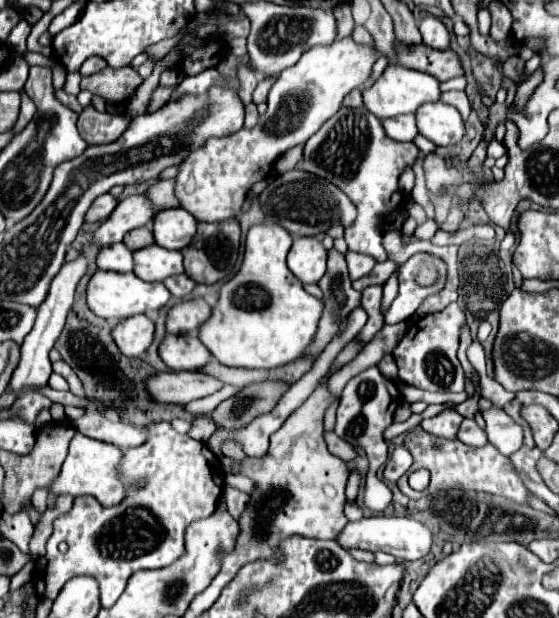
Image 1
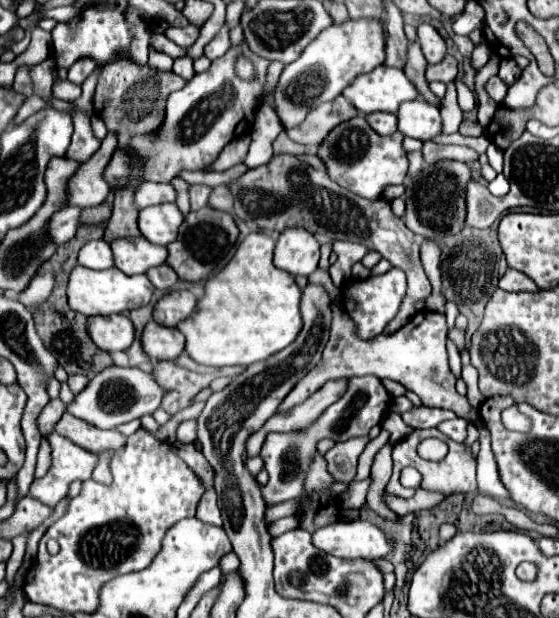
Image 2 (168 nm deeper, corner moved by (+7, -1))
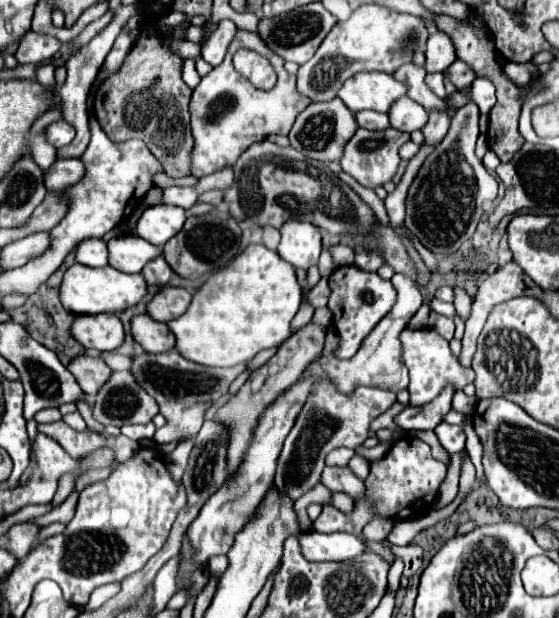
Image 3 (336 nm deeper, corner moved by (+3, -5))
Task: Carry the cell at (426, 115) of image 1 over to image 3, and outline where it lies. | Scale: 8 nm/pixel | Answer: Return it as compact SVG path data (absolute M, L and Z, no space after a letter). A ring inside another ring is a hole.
M401 96L399 100L395 100L395 104L391 104L387 116L389 116L391 126L399 128L403 132L421 130L423 124L427 122L427 112L423 110L423 106L415 104L407 96Z

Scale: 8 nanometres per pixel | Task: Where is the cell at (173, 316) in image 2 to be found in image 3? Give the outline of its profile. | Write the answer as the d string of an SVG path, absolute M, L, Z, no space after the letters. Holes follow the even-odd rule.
M165 286L147 304L147 314L157 322L167 322L181 316L191 302L191 294L185 288Z

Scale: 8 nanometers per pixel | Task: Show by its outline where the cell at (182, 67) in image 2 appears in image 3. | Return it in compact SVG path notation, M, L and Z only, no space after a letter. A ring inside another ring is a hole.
M185 60L185 64L182 66L182 78L189 88L195 88L199 84L201 76L195 70L195 60Z

